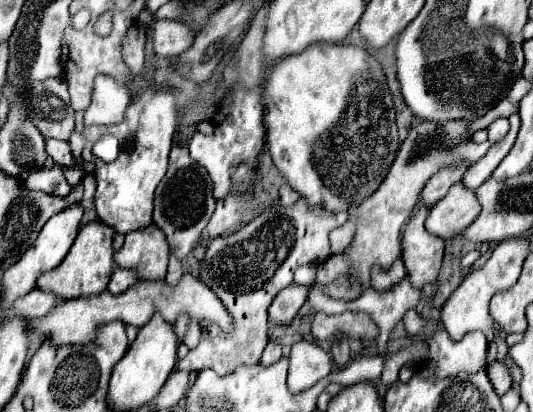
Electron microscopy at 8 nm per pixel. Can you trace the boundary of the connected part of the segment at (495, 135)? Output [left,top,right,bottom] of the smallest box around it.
[487,118,509,142]

